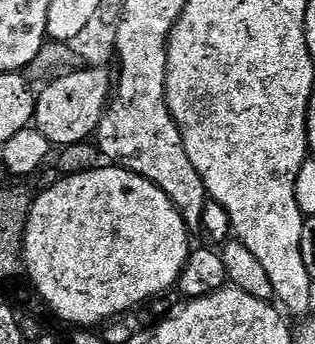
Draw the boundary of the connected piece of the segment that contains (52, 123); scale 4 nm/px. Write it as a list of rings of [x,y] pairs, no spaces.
[[[86,66],[80,69],[53,77],[50,80],[53,81],[47,81],[36,94],[33,125],[56,148],[89,141],[95,135],[112,92],[112,76],[105,67]]]

